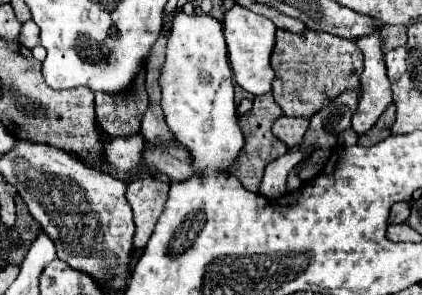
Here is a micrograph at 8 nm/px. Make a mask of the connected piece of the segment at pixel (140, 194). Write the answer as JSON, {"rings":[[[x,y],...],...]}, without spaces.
{"rings":[[[153,176],[133,180],[127,186],[127,198],[133,204],[133,216],[135,216],[135,238],[133,238],[133,256],[141,248],[145,248],[147,240],[153,234],[153,228],[165,208],[169,194],[169,184],[159,182]]]}

